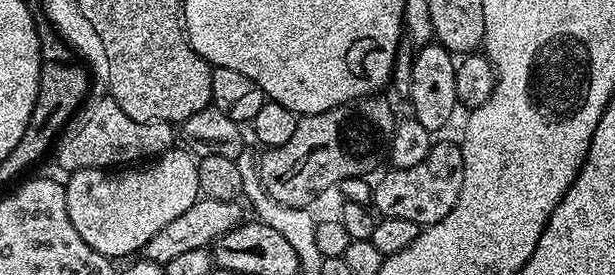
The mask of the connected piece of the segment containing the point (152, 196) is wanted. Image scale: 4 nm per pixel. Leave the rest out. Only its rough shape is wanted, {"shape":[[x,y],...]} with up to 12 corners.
{"shape":[[198,162],[77,169],[72,227],[111,259],[145,250],[200,200]]}

